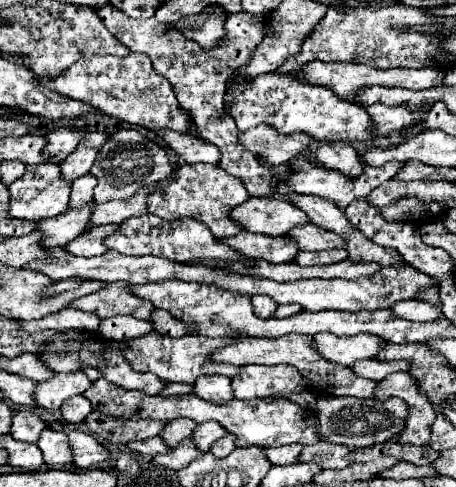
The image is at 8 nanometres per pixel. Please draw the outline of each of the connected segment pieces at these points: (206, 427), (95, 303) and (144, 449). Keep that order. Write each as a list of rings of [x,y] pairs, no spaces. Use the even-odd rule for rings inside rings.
[[[213,420],[211,422],[203,422],[199,424],[199,428],[193,430],[191,438],[195,440],[195,448],[199,448],[201,452],[207,452],[209,446],[219,440],[219,436],[225,436],[225,428],[219,428],[219,424],[215,424]]]
[[[115,282],[115,284],[105,284],[93,294],[75,298],[69,308],[77,308],[83,312],[93,312],[99,318],[109,318],[109,316],[133,316],[137,320],[147,320],[151,312],[155,310],[151,302],[139,300],[137,296],[131,296],[127,292],[127,284]]]
[[[155,436],[155,438],[147,438],[147,440],[141,440],[141,442],[131,442],[131,444],[127,444],[127,446],[129,446],[131,450],[135,450],[135,452],[149,454],[149,456],[163,454],[163,452],[169,450],[167,444],[163,444],[163,442],[159,440],[159,436]]]

